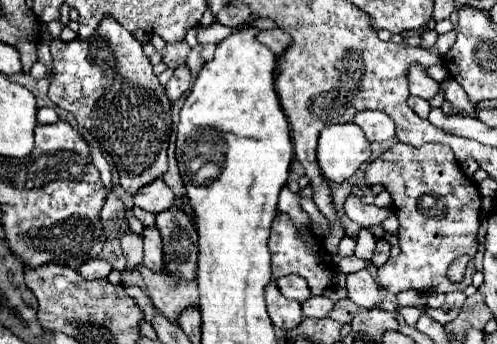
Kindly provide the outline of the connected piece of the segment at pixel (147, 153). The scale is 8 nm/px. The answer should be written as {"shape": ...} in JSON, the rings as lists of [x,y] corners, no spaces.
{"shape":[[[107,16],[107,20],[103,20],[99,32],[95,32],[91,40],[51,40],[51,56],[55,64],[55,80],[51,82],[49,98],[53,100],[53,104],[69,110],[77,118],[77,124],[87,128],[95,136],[99,146],[113,158],[121,178],[121,188],[127,194],[135,194],[141,186],[149,184],[155,178],[161,178],[167,172],[171,102],[165,96],[165,88],[153,74],[153,66],[149,58],[143,54],[141,42],[133,38],[133,34],[129,34],[119,22]]]}

